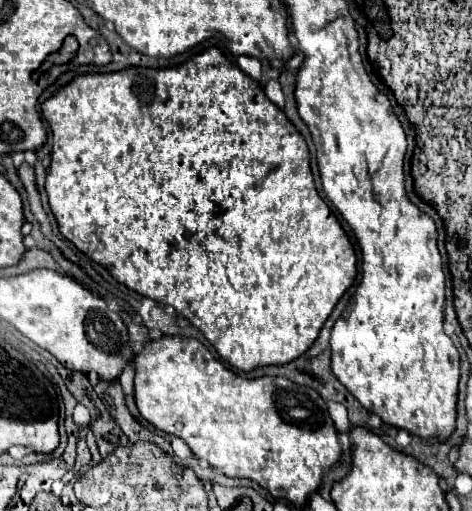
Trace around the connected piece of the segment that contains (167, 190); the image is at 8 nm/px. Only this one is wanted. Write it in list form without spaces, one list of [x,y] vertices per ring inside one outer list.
[[[218,48],[198,54],[178,68],[126,68],[124,72],[114,74],[78,76],[42,104],[42,118],[52,130],[52,164],[46,178],[50,208],[58,220],[60,232],[80,252],[104,266],[112,278],[126,288],[152,298],[154,302],[172,306],[176,314],[190,320],[190,324],[206,336],[206,340],[224,360],[244,372],[250,372],[258,366],[288,364],[314,344],[326,318],[356,280],[358,270],[354,246],[314,188],[308,146],[300,132],[284,116],[284,112],[264,96],[262,86],[244,74],[236,64],[232,64]]]

